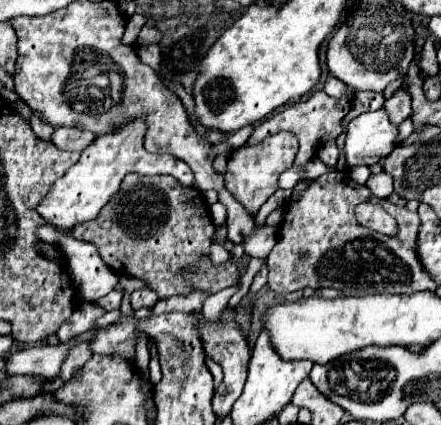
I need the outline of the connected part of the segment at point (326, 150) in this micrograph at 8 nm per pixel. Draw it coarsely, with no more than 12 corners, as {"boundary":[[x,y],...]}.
{"boundary":[[328,140],[318,158],[324,164],[336,164],[338,148],[334,140]]}

